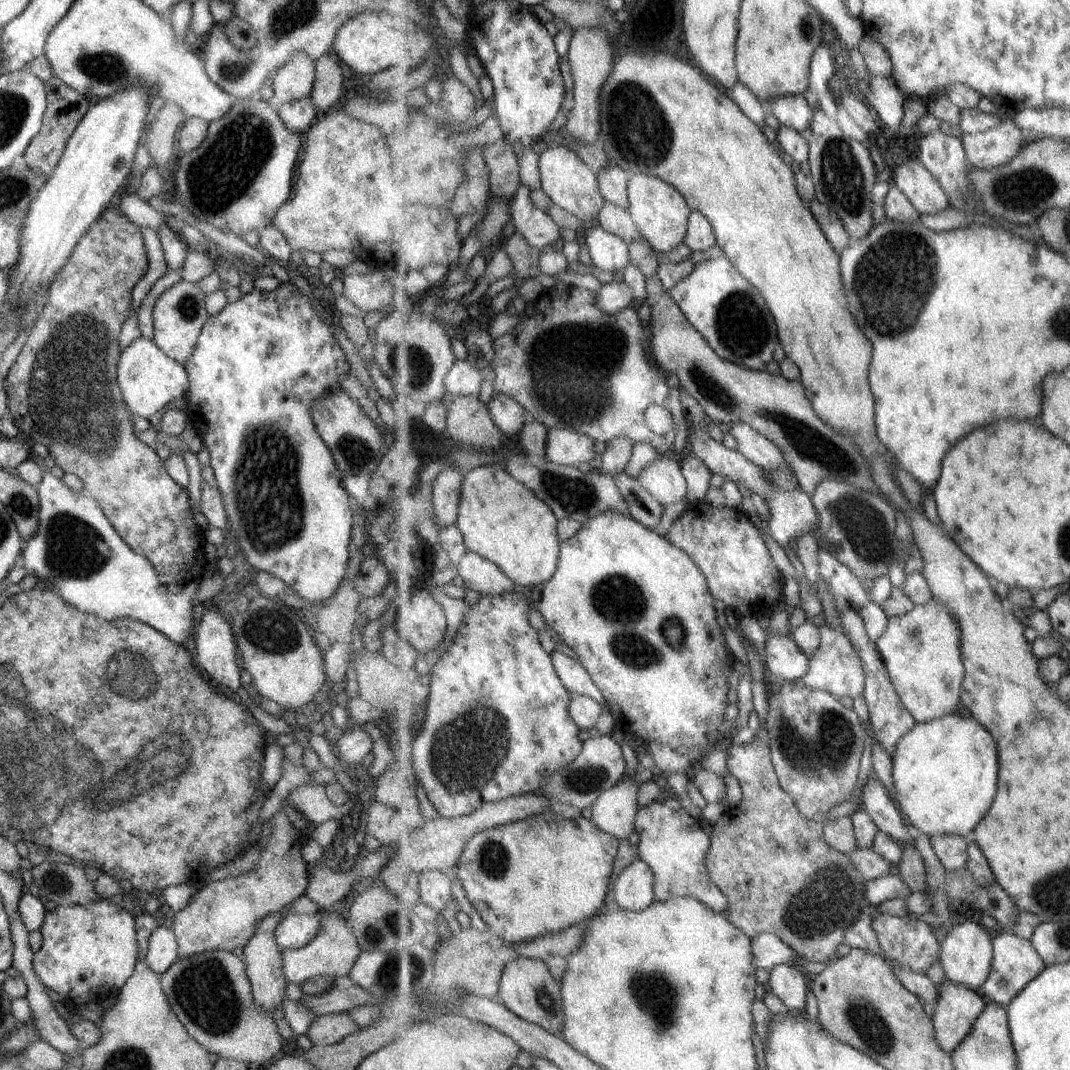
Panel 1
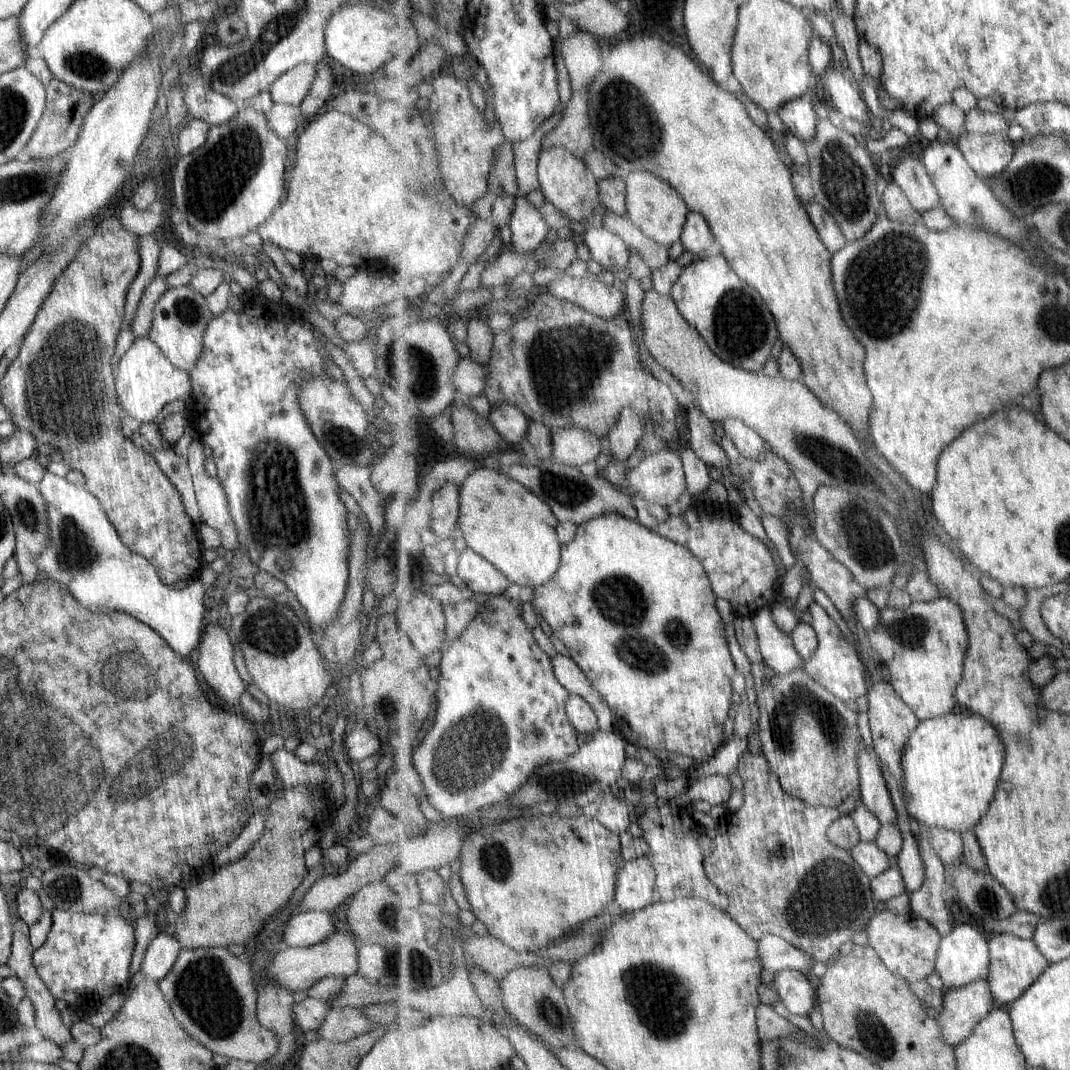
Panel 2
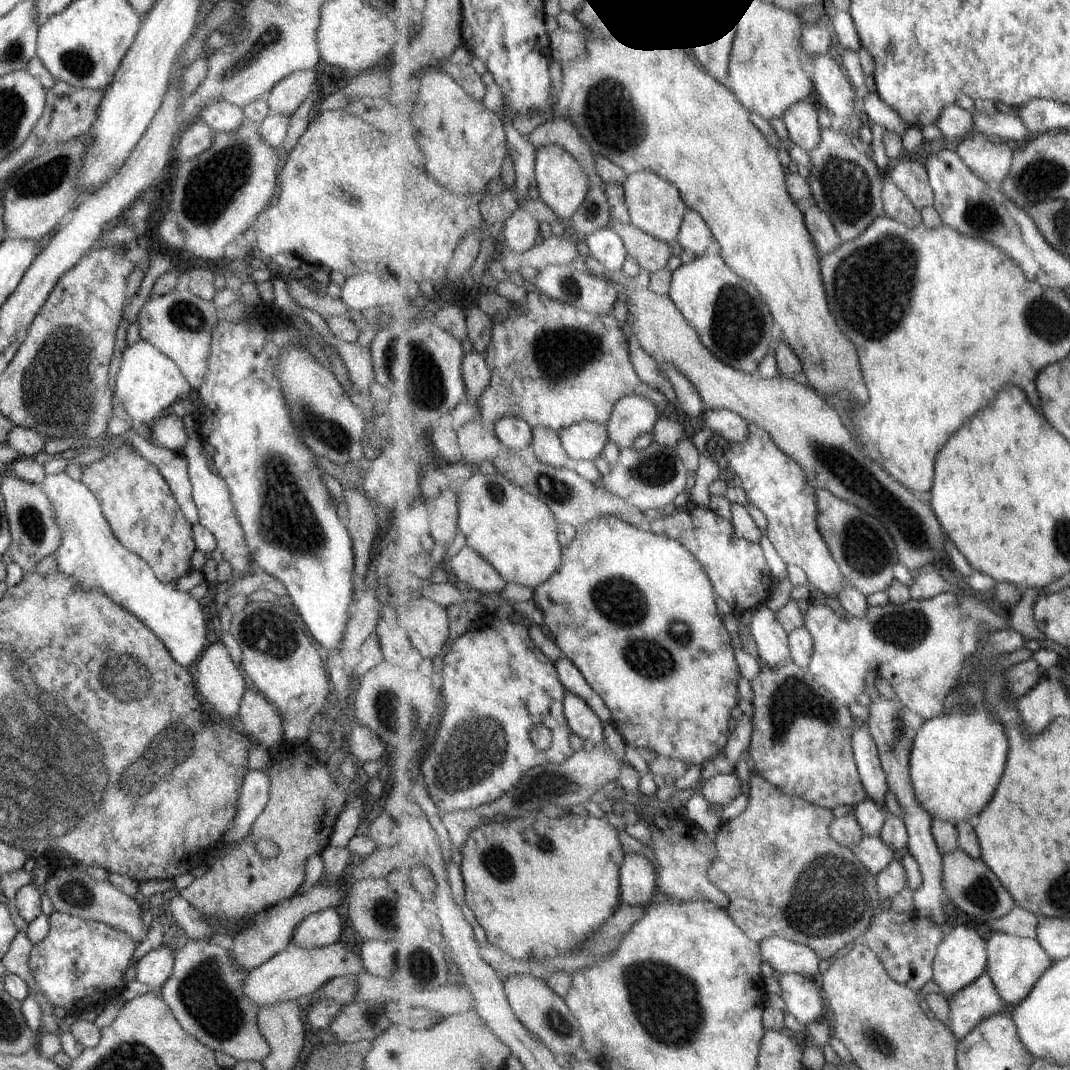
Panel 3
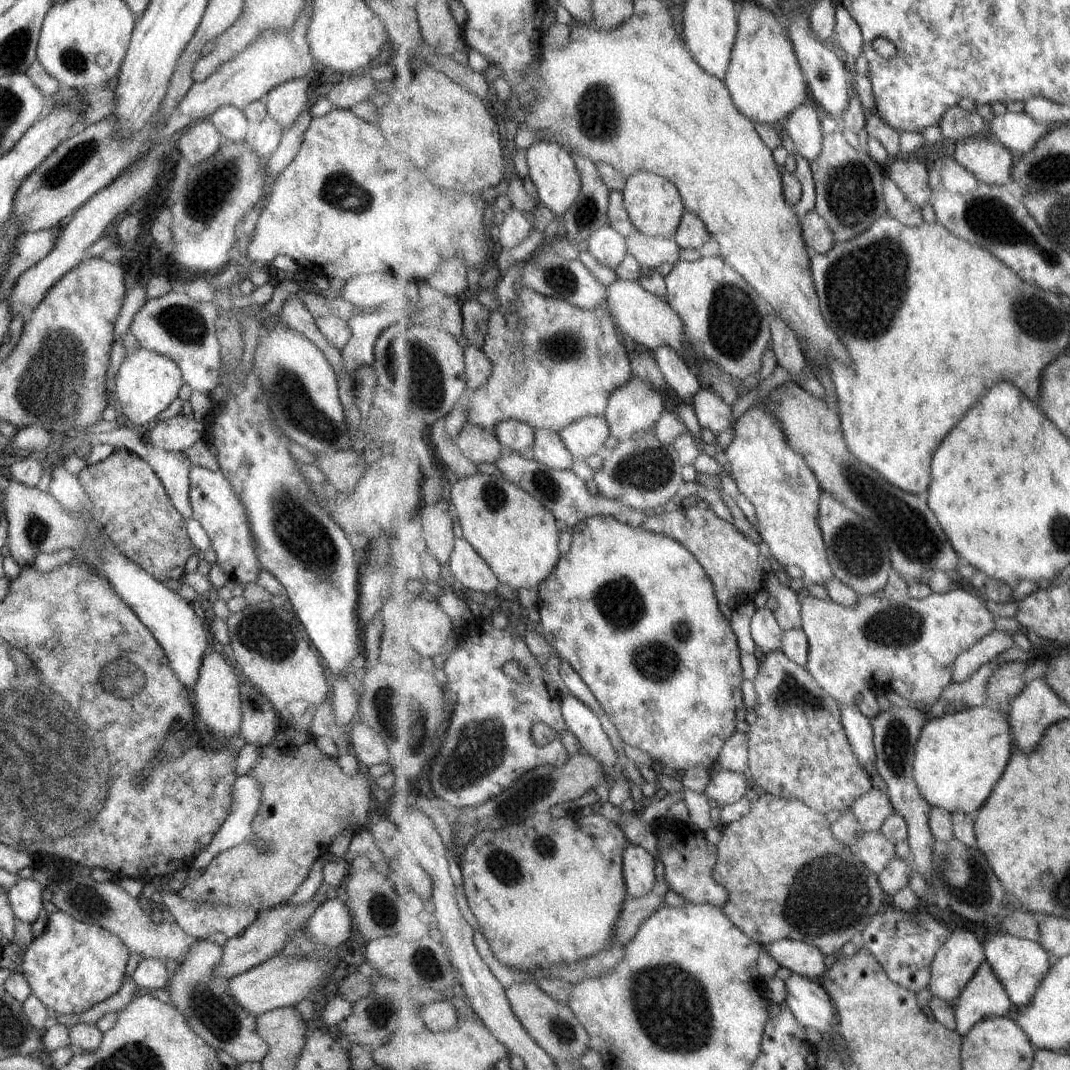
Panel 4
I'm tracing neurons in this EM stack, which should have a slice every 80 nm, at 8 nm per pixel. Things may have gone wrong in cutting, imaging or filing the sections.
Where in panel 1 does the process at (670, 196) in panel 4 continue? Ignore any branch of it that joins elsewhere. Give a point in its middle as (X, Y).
(660, 211)

